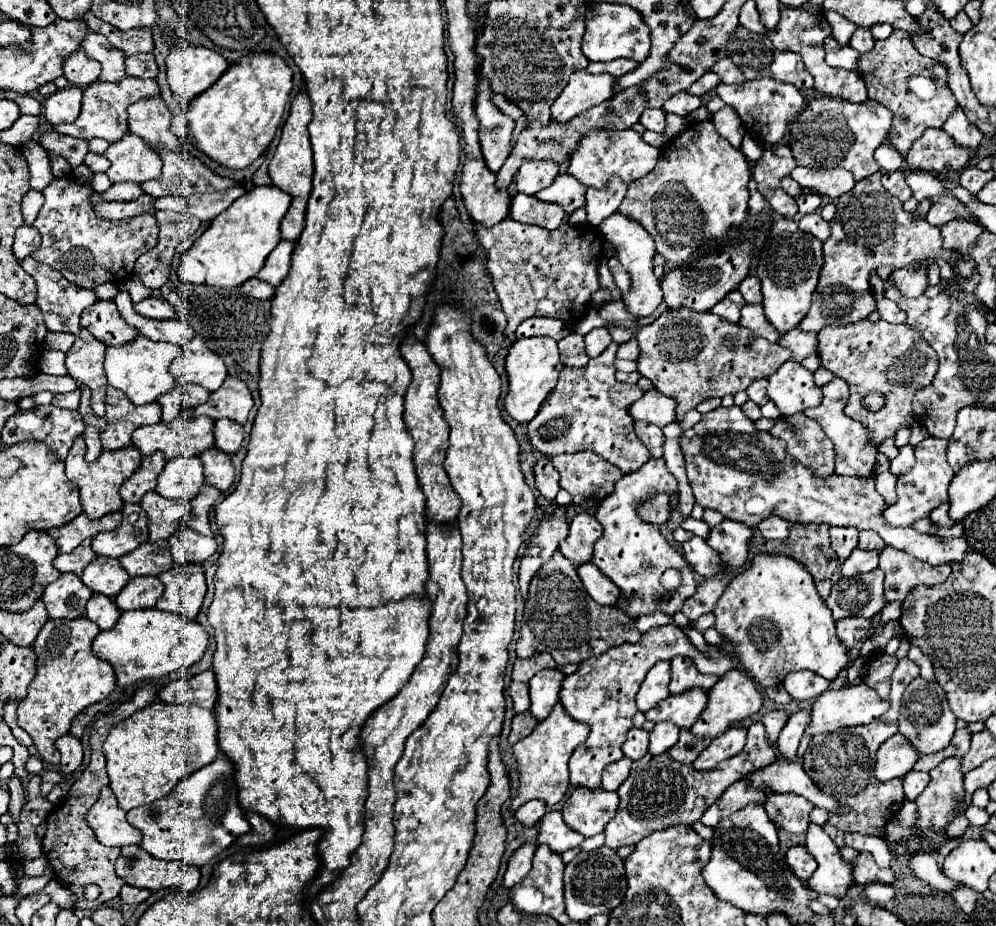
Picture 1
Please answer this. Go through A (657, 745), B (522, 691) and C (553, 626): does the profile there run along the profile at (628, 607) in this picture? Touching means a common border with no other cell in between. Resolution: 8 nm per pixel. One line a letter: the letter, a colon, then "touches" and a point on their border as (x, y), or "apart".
A: apart
B: apart
C: touches (625, 613)

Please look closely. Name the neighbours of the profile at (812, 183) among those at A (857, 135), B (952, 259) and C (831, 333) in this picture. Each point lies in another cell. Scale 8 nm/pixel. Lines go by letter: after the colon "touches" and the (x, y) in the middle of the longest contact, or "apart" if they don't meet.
A: touches (828, 168)
B: touches (848, 191)
C: apart

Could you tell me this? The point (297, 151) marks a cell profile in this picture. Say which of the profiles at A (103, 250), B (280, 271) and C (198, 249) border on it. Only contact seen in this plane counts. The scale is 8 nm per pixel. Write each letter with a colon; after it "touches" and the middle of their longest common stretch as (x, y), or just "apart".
A: apart
B: touches (289, 240)
C: touches (288, 208)

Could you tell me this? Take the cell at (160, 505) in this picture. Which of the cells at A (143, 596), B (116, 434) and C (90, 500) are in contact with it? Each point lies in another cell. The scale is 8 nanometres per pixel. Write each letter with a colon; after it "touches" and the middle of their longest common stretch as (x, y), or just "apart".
A: apart
B: apart
C: apart

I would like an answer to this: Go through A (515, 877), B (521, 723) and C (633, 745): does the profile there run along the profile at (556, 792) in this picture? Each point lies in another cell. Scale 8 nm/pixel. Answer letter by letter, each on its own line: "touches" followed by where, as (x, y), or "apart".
A: apart
B: touches (526, 735)
C: apart

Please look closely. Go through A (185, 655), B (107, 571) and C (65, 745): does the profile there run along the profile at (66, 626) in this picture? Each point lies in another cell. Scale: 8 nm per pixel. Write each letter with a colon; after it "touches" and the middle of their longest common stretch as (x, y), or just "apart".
A: touches (103, 659)
B: apart
C: touches (58, 748)

